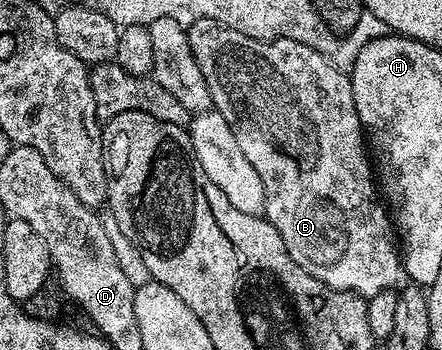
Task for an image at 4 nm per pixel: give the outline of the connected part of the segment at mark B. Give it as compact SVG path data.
M201 18L187 28L189 46L193 50L195 60L201 66L201 74L205 74L205 82L209 86L211 103L214 111L229 122L233 134L237 138L237 146L241 146L241 154L249 158L249 166L257 170L261 182L265 186L265 206L263 213L267 221L281 234L281 242L285 242L285 250L301 270L313 274L325 286L336 288L342 292L355 292L358 296L369 298L378 292L394 289L401 280L401 248L397 243L397 233L388 209L381 199L376 177L373 175L373 160L365 143L365 133L357 118L357 106L353 106L353 86L351 77L346 71L333 62L329 62L317 50L309 50L301 42L292 40L254 40L213 18Z

